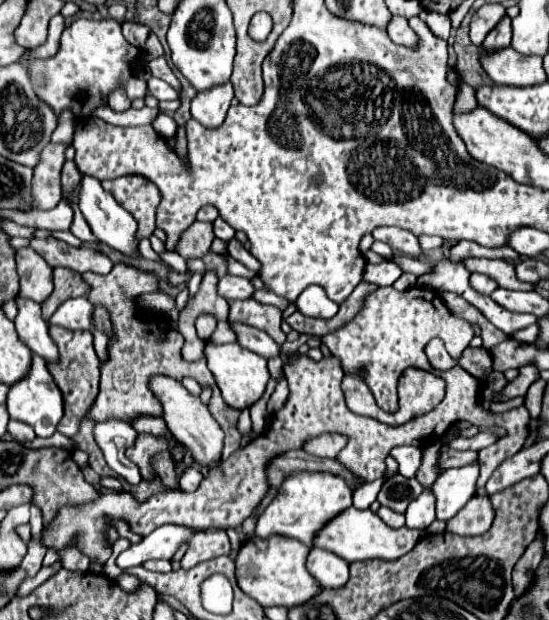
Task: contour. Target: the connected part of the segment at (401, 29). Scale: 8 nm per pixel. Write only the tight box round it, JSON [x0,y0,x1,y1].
[387,17,419,47]

